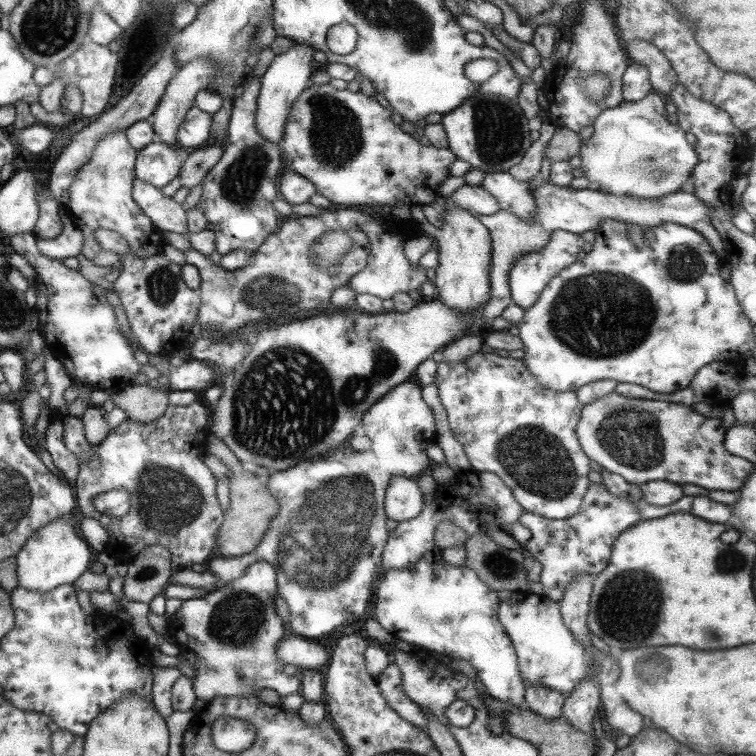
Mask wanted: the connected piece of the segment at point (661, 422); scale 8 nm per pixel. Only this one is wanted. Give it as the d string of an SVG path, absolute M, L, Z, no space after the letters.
M611 392L582 406L575 434L587 458L597 462L603 469L619 475L629 484L640 485L663 480L680 486L695 484L707 490L737 490L751 474L755 464L725 450L725 431L720 418L705 418L691 406L657 399L625 398Z

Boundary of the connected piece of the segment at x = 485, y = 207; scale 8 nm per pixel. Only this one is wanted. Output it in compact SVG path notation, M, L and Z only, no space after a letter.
M463 184L446 198L449 198L451 203L463 207L472 215L483 214L483 216L489 216L489 214L495 214L499 210L499 203L497 203L495 197L487 193L481 186Z

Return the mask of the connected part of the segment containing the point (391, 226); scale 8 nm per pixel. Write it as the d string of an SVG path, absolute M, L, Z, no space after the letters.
M385 208L379 212L367 214L367 222L357 224L355 229L361 229L365 233L368 242L367 264L362 271L359 271L351 280L349 280L350 288L356 294L371 294L382 300L391 299L393 294L403 292L407 294L409 291L417 291L425 281L425 269L420 266L415 268L409 265L407 260L403 259L402 246L403 241L419 236L420 231L417 223L410 221L400 222L394 219Z

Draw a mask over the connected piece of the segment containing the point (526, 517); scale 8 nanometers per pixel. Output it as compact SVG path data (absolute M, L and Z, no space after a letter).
M591 483L587 487L587 492L581 499L579 510L571 517L566 519L548 519L533 513L521 513L519 515L519 524L522 524L529 530L531 538L524 543L519 543L521 548L525 549L533 559L541 564L539 582L545 588L565 589L565 586L579 574L599 574L608 564L611 547L618 534L621 534L625 528L635 524L639 520L637 507L631 504L631 500L619 499L609 493L603 483Z

